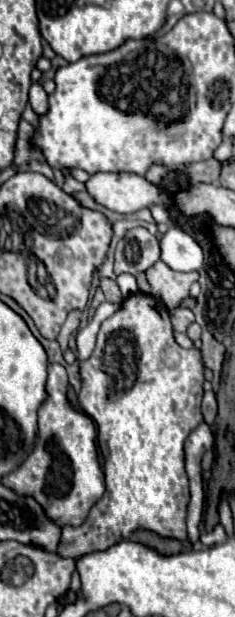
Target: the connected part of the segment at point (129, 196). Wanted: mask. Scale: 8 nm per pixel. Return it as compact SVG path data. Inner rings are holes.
M94 174L84 184L86 192L114 212L136 212L150 204L168 204L168 192L136 174Z

